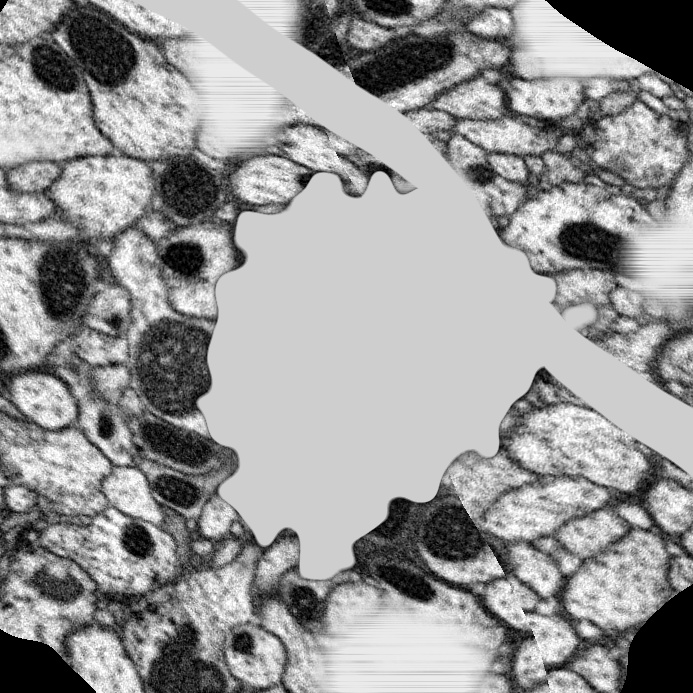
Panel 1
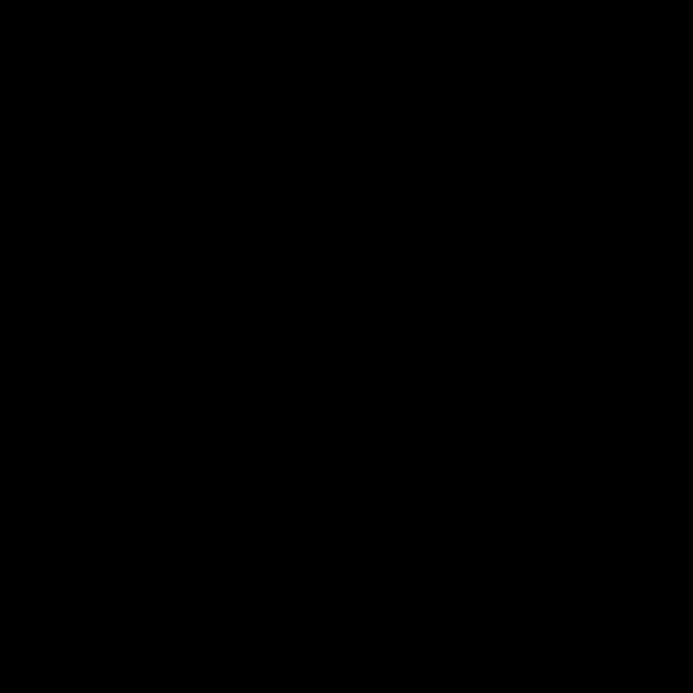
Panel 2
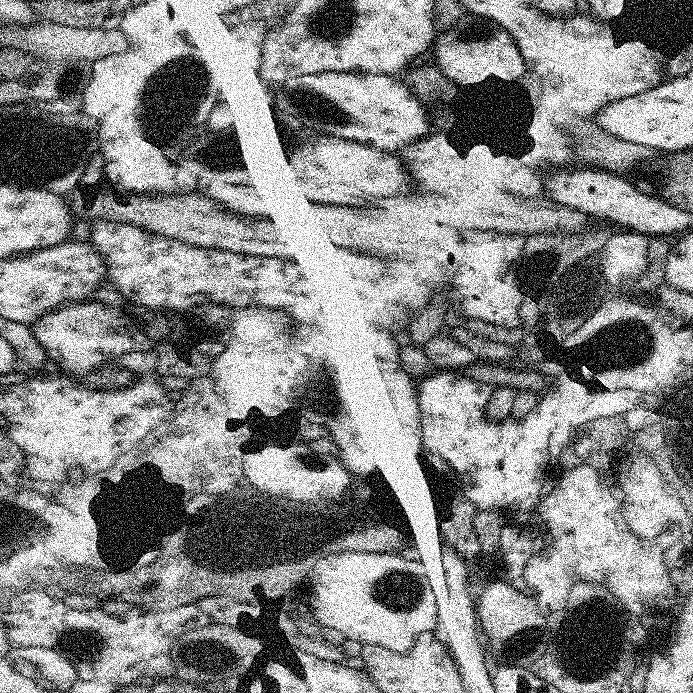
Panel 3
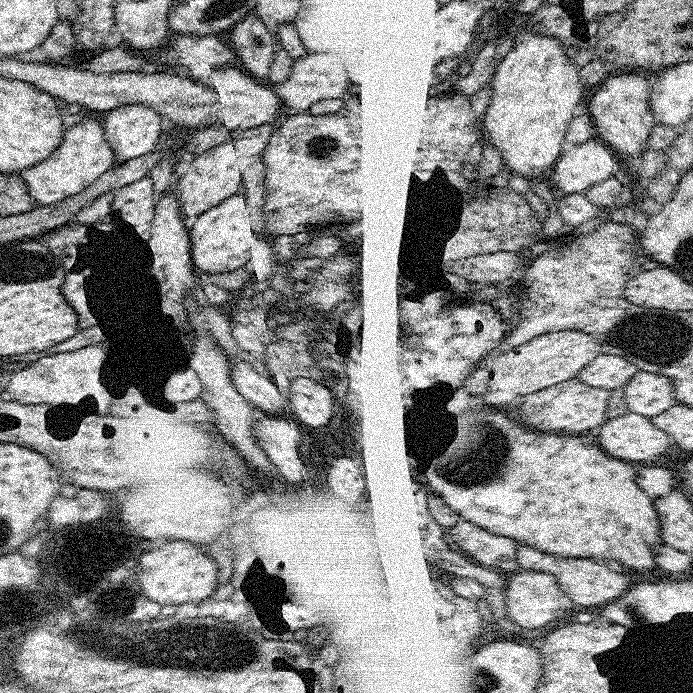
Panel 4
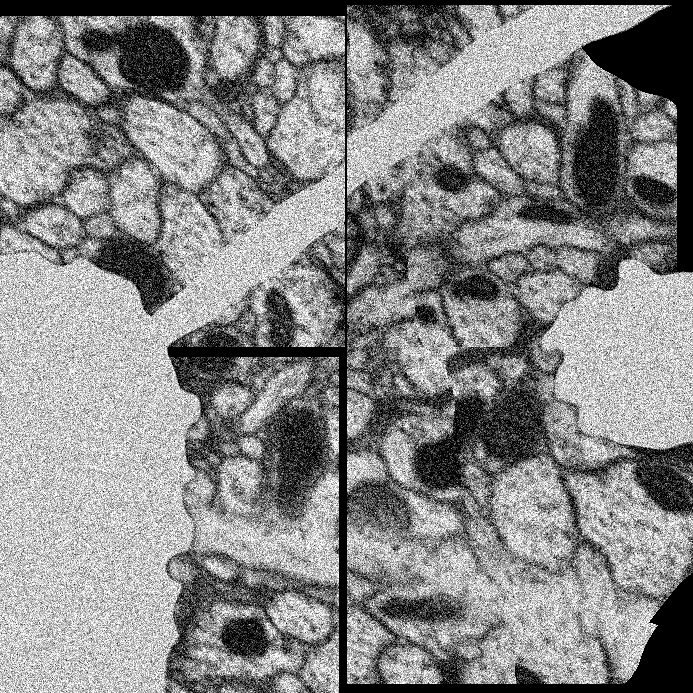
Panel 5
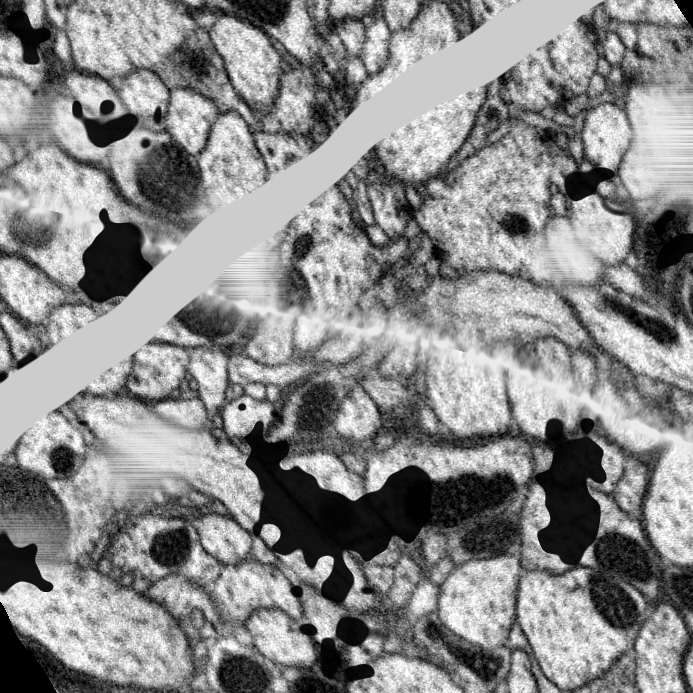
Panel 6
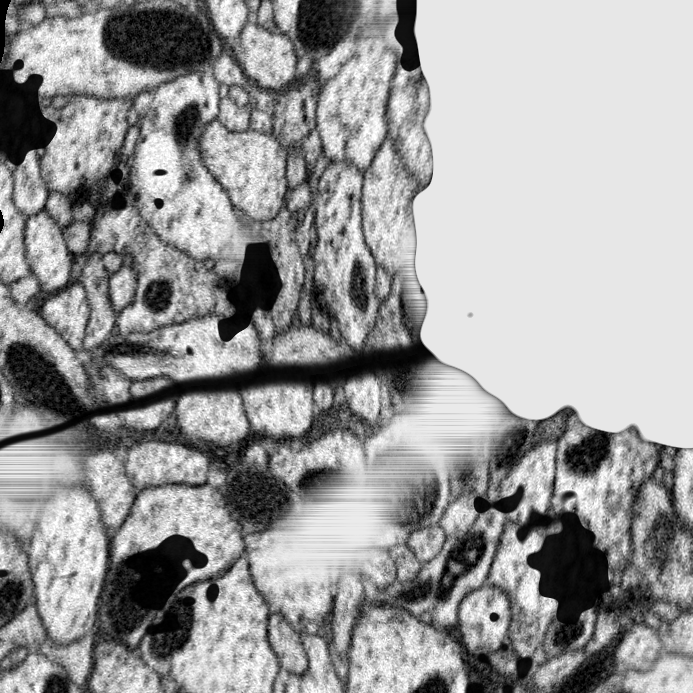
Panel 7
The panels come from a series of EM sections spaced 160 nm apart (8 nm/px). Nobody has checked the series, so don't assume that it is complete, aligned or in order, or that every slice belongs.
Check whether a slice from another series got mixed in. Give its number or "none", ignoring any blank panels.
3

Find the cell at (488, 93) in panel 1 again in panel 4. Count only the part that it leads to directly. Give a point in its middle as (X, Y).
(314, 76)

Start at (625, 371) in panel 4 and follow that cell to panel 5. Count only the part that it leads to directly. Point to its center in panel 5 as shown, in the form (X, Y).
(135, 206)

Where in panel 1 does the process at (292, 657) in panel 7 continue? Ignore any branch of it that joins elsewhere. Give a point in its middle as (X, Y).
(37, 176)

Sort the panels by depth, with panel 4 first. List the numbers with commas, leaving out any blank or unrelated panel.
4, 6, 5, 7, 1

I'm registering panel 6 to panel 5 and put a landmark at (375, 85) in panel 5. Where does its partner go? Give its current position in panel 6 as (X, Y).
(488, 160)

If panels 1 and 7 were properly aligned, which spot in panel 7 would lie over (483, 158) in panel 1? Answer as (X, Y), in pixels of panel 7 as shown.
(133, 304)

